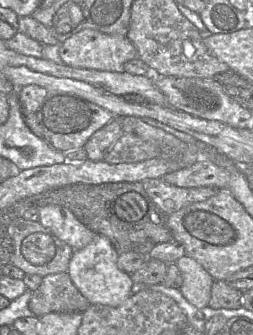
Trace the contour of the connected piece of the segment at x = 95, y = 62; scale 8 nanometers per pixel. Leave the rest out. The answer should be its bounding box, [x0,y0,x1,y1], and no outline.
[59,29,138,72]

